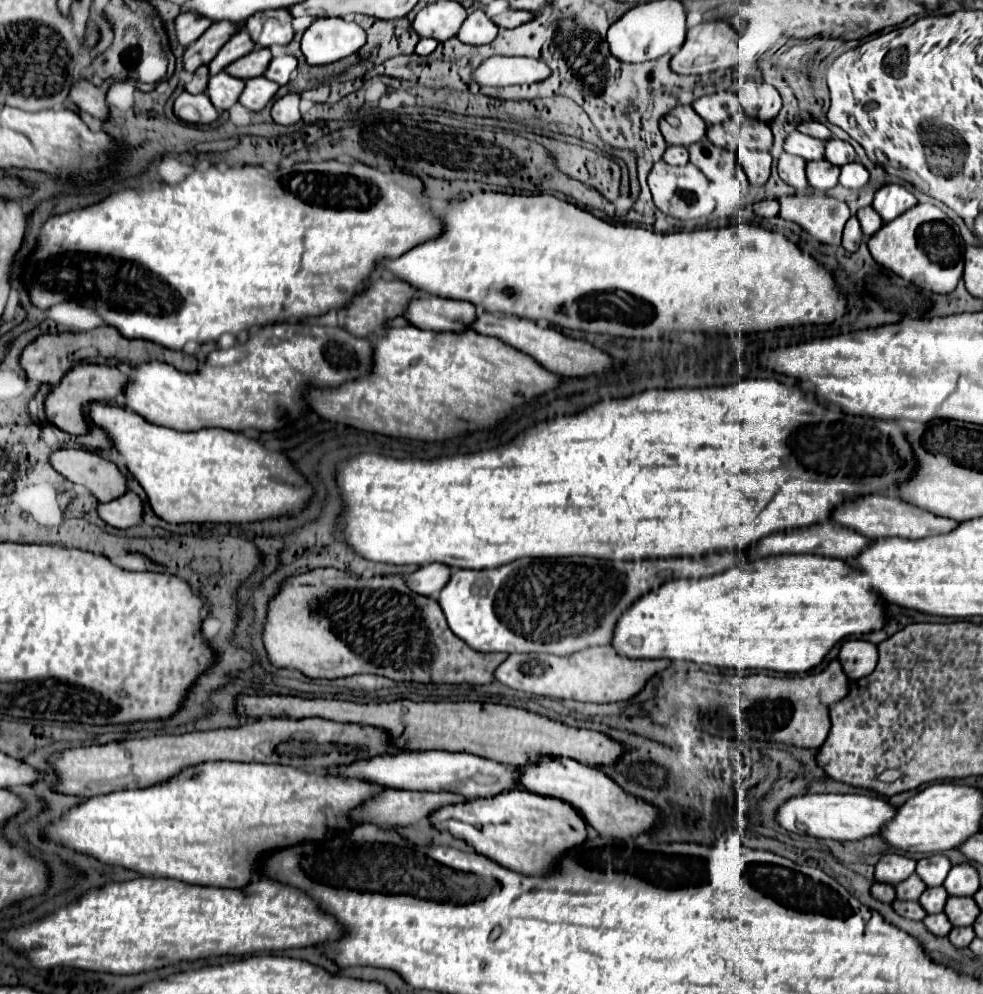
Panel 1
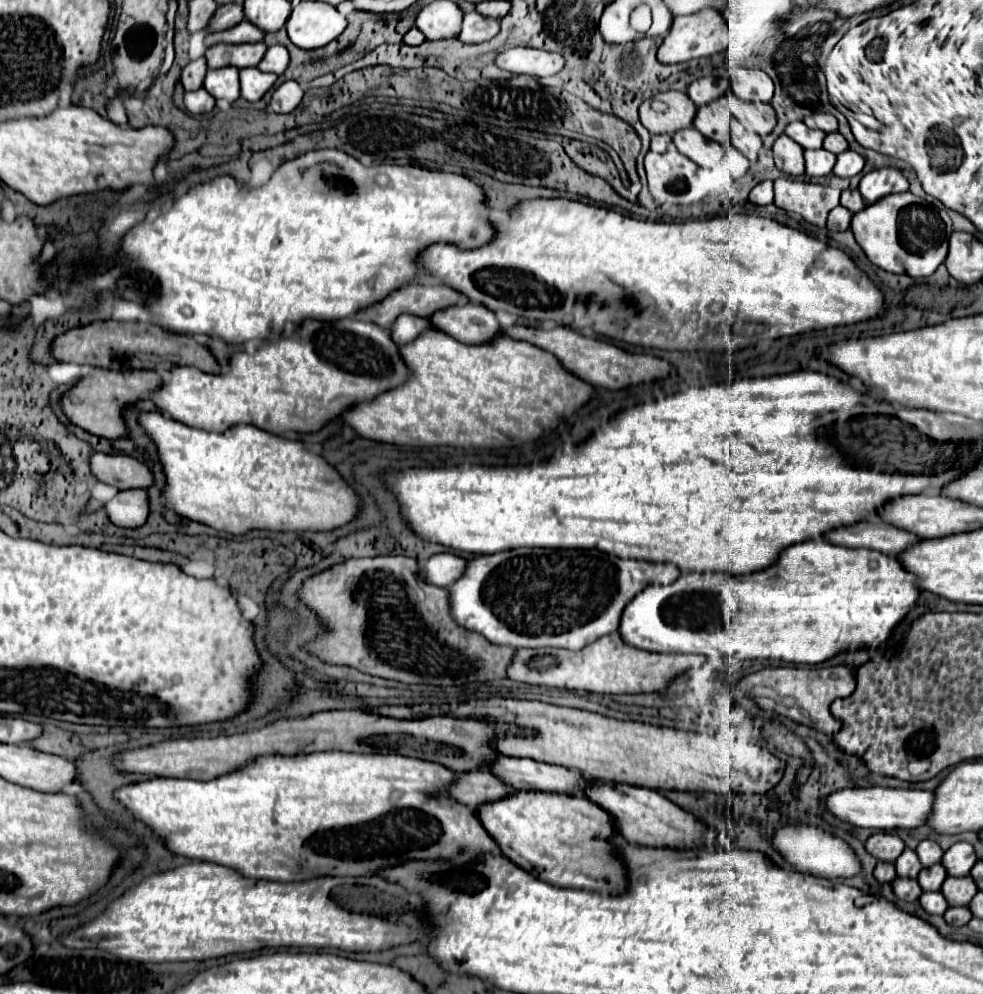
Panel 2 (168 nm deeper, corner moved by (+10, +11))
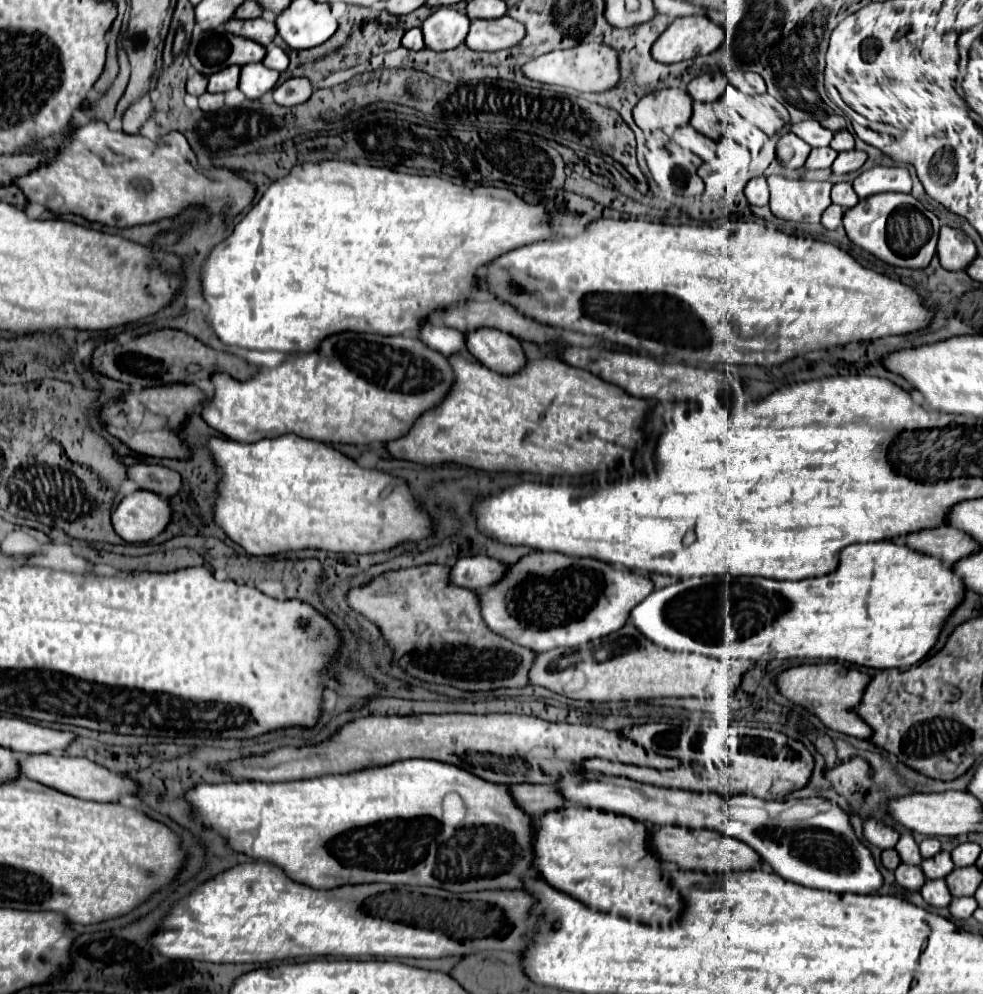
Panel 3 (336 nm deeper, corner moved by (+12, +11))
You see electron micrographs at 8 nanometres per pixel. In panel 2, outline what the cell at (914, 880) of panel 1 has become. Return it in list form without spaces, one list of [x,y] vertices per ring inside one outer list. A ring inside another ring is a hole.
[[[905,849],[899,859],[895,861],[895,871],[897,871],[897,877],[909,877],[909,879],[915,879],[919,875],[919,869],[923,869],[919,865],[919,859],[917,859],[917,853],[913,849]]]

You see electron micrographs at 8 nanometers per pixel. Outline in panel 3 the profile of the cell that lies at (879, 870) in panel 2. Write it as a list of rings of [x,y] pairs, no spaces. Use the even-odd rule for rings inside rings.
[[[885,849],[885,851],[881,853],[881,861],[883,861],[883,865],[885,865],[887,869],[891,869],[891,871],[901,863],[899,853],[897,853],[895,849]]]

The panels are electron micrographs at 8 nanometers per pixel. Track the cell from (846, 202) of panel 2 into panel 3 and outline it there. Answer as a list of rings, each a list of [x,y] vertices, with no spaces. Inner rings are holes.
[[[835,183],[833,189],[831,189],[831,201],[837,203],[837,205],[841,205],[843,209],[849,209],[849,207],[853,207],[853,205],[859,203],[859,197],[853,191],[851,183]]]

